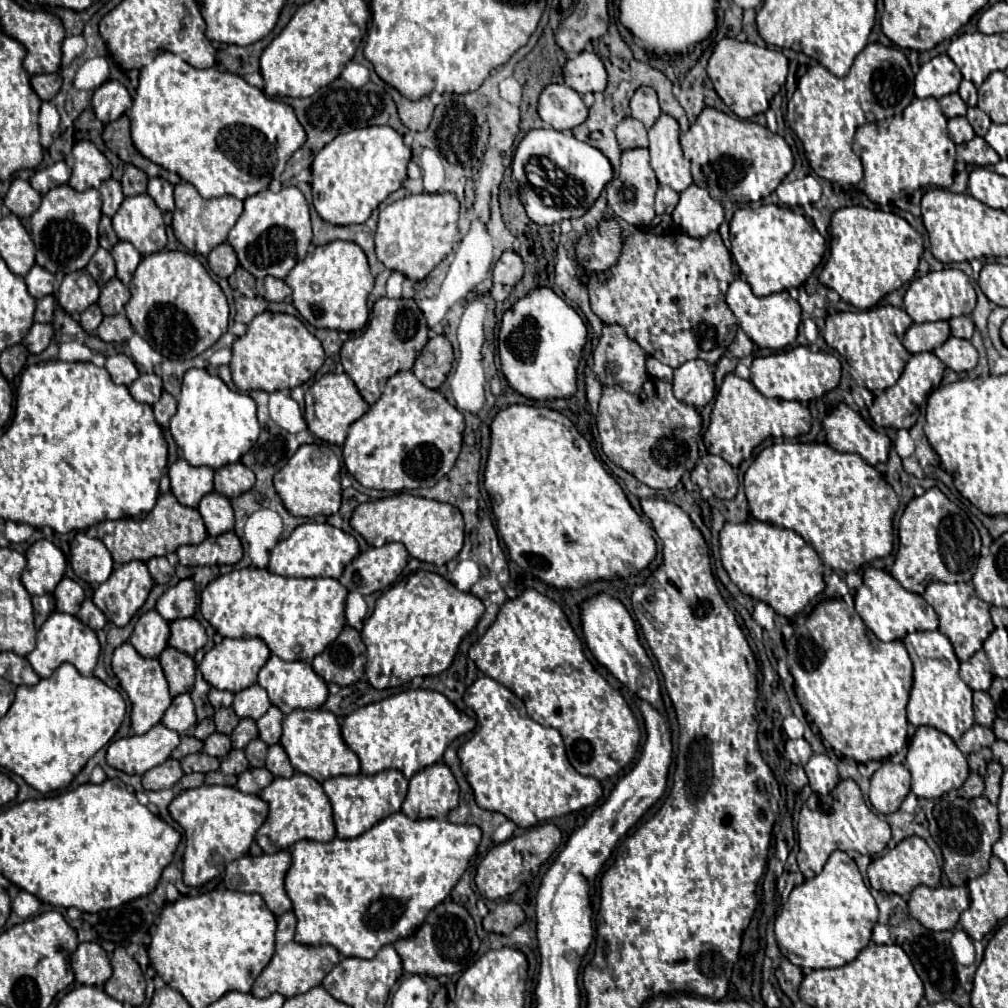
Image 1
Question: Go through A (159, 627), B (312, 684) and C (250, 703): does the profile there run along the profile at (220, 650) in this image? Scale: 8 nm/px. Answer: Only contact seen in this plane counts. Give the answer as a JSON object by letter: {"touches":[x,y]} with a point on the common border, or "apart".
{"A":"apart","B":{"touches":[261,668]},"C":{"touches":[245,688]}}

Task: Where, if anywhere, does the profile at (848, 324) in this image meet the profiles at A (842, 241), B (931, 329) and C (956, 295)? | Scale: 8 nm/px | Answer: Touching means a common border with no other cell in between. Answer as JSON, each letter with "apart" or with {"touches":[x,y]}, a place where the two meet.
{"A":{"touches":[869,309]},"B":{"touches":[903,337]},"C":{"touches":[907,314]}}

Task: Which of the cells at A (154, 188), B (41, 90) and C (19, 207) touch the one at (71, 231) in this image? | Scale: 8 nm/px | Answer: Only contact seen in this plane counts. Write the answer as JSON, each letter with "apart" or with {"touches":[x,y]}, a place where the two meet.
{"A":"apart","B":"apart","C":{"touches":[37,207]}}

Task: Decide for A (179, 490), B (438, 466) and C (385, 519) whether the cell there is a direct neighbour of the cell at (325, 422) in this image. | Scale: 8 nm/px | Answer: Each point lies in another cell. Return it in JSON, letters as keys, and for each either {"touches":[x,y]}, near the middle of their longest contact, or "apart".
{"A":"apart","B":{"touches":[351,424]},"C":"apart"}

